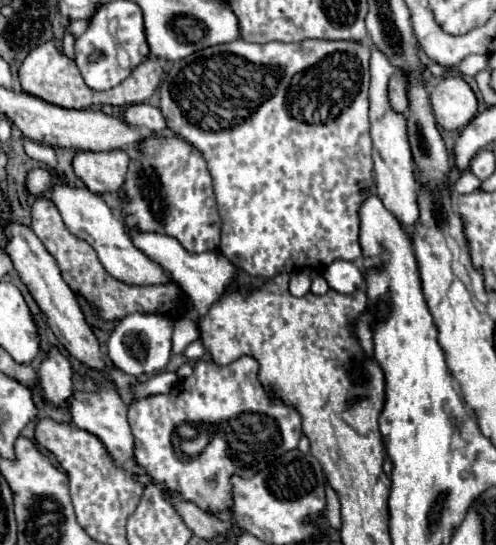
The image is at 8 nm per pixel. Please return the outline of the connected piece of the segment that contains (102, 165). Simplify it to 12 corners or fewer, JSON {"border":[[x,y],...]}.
{"border":[[77,150],[73,172],[91,192],[117,192],[125,150]]}

